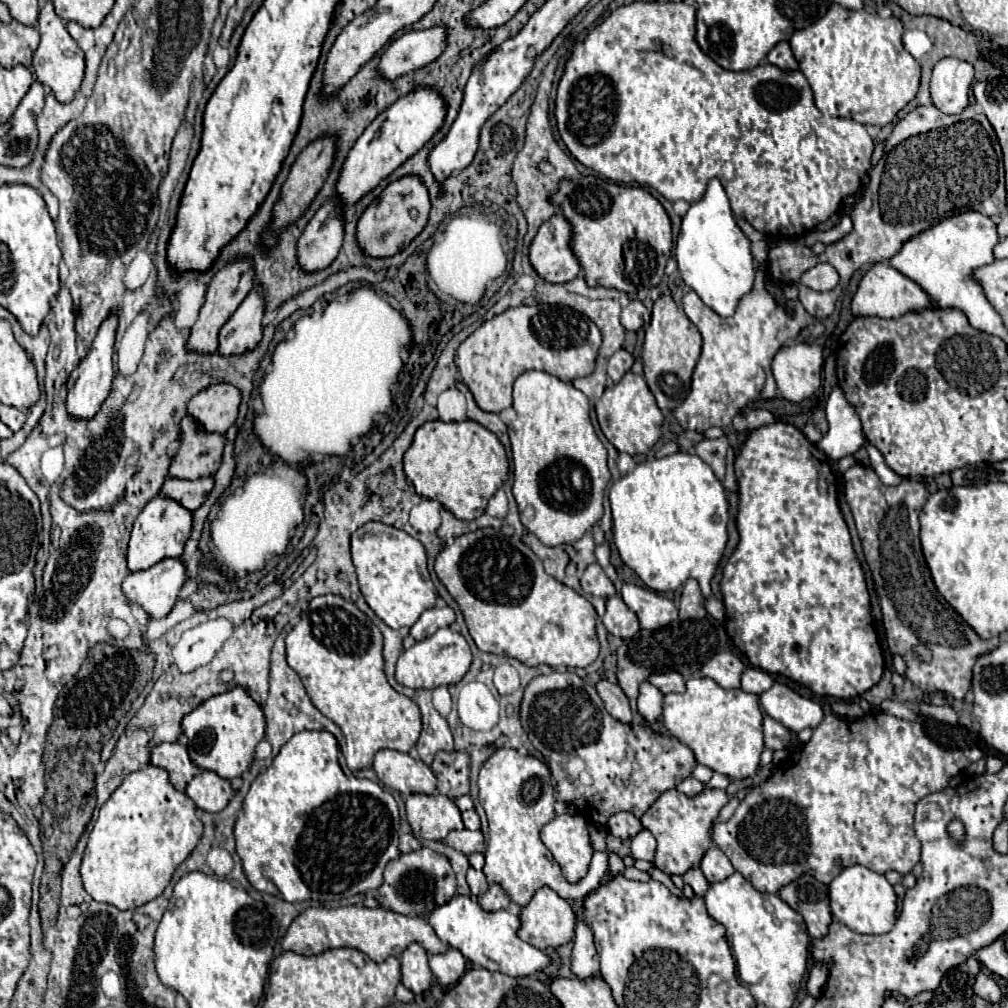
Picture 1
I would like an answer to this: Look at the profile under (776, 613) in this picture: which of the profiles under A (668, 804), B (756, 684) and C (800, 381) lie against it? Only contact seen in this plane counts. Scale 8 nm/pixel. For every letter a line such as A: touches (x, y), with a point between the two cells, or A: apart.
A: apart
B: touches (760, 668)
C: apart

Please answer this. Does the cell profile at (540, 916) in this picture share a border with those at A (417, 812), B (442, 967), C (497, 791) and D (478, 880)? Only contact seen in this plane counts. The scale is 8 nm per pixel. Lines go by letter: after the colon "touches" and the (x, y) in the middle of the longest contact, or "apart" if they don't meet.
A: apart
B: apart
C: touches (541, 887)
D: apart

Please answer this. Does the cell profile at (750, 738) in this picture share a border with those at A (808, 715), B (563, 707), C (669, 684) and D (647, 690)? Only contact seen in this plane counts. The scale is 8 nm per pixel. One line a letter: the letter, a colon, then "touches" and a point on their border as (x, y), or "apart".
A: touches (759, 704)
B: touches (685, 745)
C: touches (678, 692)
D: touches (662, 706)

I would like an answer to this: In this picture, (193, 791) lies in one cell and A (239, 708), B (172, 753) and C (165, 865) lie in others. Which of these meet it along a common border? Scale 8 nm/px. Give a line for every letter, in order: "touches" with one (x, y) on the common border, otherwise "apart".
A: touches (216, 773)
B: touches (191, 779)
C: touches (190, 799)

